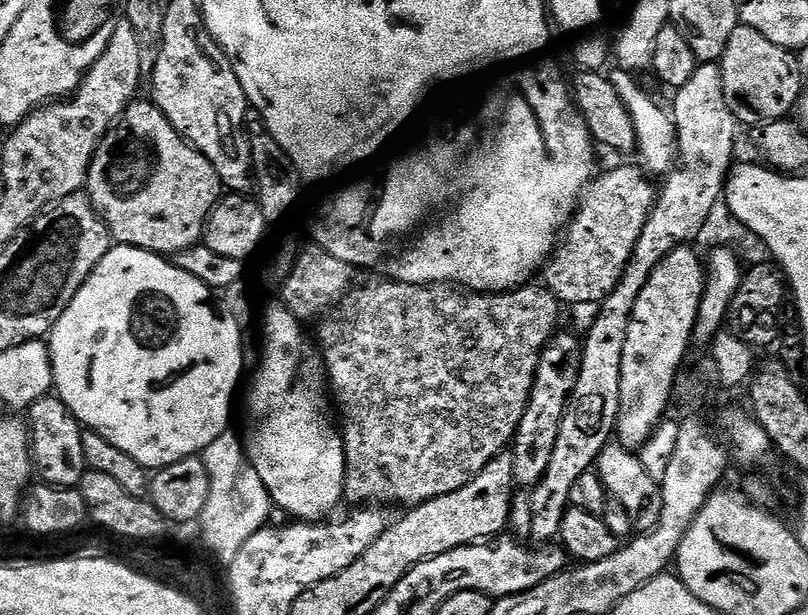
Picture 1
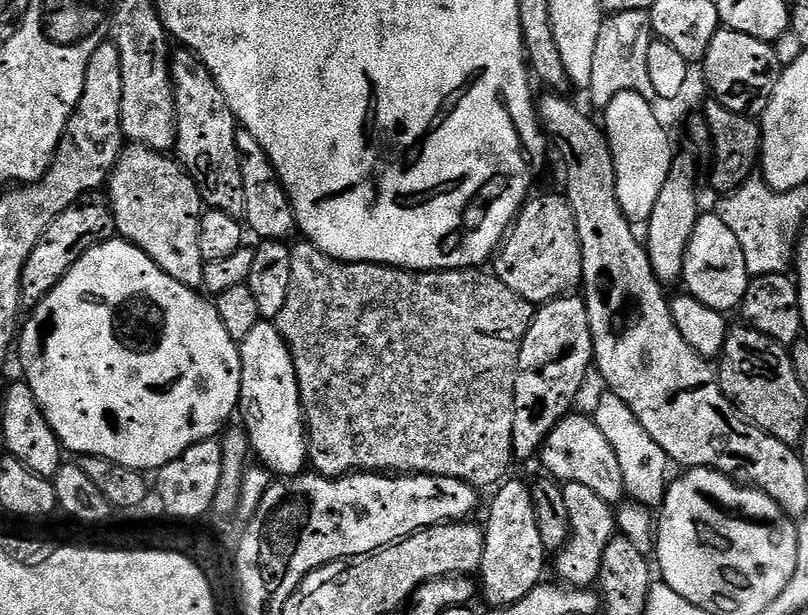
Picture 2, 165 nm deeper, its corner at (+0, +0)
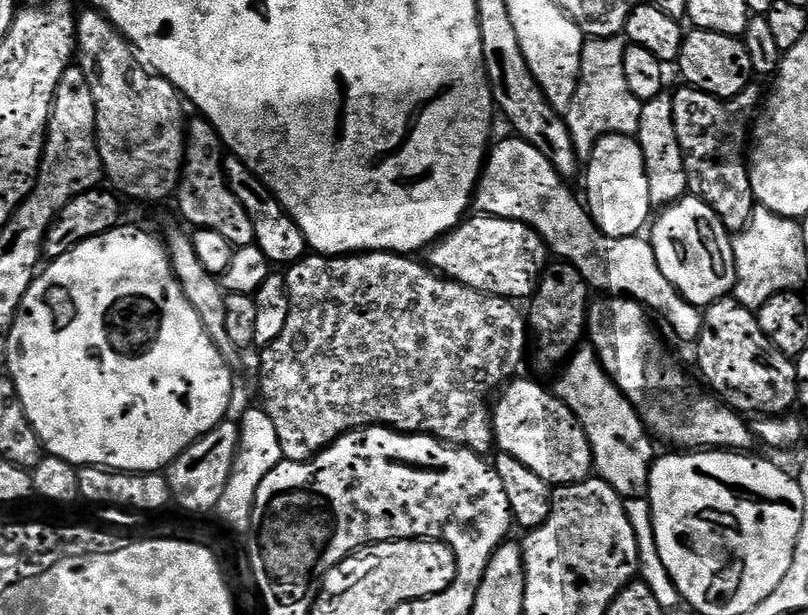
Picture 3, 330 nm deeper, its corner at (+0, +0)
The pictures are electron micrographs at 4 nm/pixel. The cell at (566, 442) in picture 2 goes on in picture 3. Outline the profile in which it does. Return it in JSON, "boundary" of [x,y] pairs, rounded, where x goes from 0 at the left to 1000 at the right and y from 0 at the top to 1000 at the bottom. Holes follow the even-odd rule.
{"boundary":[[[635,615],[618,633],[608,659],[611,722],[619,735],[651,751],[666,777],[684,790],[714,787],[735,767],[733,725],[715,680],[688,642],[663,618]]]}

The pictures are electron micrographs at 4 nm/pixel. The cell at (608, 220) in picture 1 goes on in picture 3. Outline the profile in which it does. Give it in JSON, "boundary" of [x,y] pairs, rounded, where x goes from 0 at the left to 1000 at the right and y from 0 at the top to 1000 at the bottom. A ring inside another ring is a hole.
{"boundary":[[[584,348],[571,358],[569,366],[561,377],[553,377],[533,398],[528,416],[528,428],[546,449],[564,455],[593,475],[610,475],[614,481],[626,481],[635,491],[645,491],[644,488],[649,486],[652,489],[662,476],[668,450],[672,449],[675,434],[679,428],[681,408],[672,385],[653,364],[621,353]]]}

